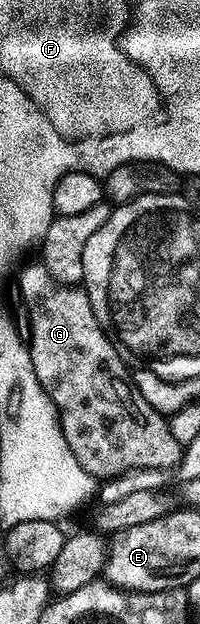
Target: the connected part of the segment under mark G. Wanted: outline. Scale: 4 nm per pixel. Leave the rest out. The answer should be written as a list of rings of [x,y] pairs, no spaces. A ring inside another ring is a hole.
[[[41,265],[25,267],[21,268],[23,271],[18,279],[18,287],[22,290],[22,299],[30,314],[28,346],[32,365],[36,369],[40,385],[58,408],[58,420],[62,426],[64,441],[68,441],[68,449],[72,449],[72,457],[76,457],[82,468],[99,481],[113,479],[125,471],[156,469],[169,472],[177,468],[182,459],[184,444],[172,437],[167,416],[152,409],[152,405],[148,405],[148,401],[140,397],[131,382],[131,368],[112,345],[100,321],[96,321],[85,290],[54,282]]]

